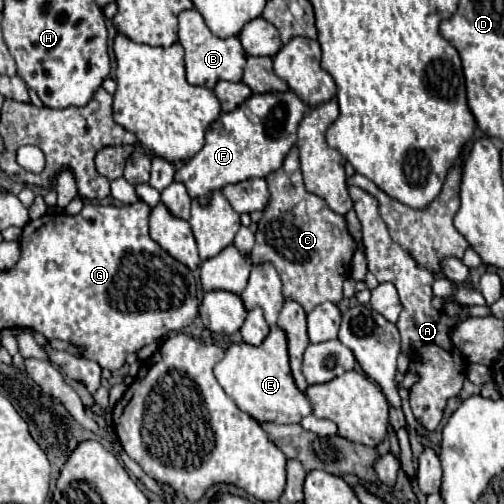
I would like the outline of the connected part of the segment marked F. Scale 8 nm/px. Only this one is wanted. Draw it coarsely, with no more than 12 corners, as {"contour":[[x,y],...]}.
{"contour":[[294,90],[222,112],[174,180],[206,198],[266,178],[296,142]]}

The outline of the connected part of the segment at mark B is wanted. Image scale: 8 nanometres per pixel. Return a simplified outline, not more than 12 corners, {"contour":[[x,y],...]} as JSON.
{"contour":[[198,10],[178,14],[190,84],[240,82],[236,36],[214,36]]}

